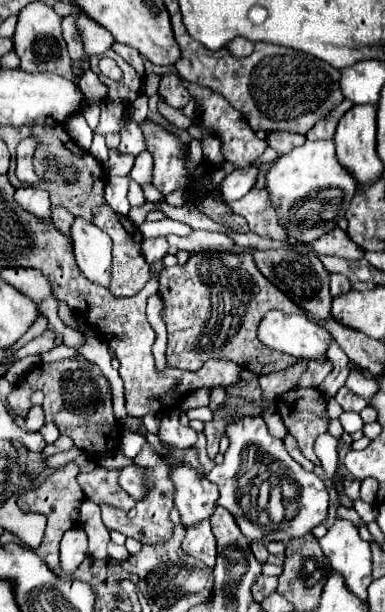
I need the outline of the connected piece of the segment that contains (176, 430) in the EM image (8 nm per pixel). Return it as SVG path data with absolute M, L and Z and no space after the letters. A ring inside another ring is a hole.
M164 412L158 426L158 438L174 448L192 448L196 442L196 432L190 426L182 426L176 412Z

